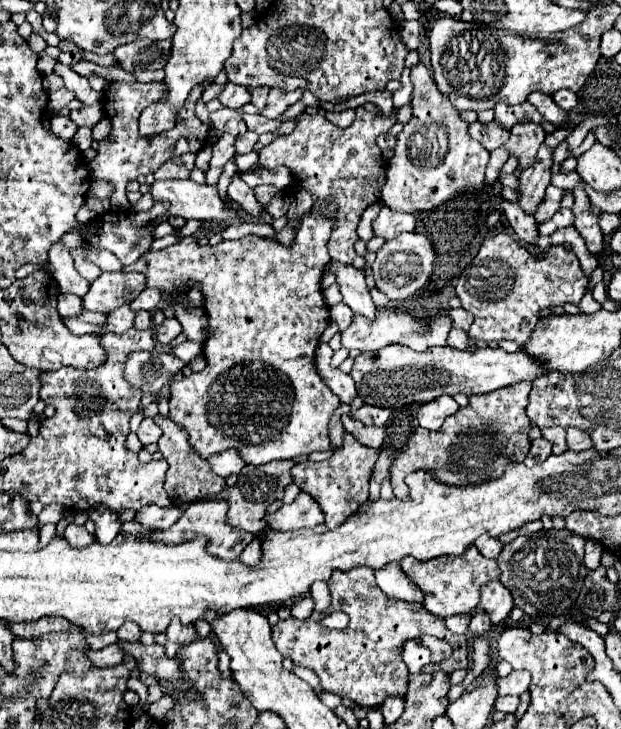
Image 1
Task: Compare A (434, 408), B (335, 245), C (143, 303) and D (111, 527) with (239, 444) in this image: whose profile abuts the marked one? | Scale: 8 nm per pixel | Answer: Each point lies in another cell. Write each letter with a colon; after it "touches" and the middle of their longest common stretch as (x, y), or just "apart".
A: apart
B: touches (330, 232)
C: touches (158, 291)
D: apart

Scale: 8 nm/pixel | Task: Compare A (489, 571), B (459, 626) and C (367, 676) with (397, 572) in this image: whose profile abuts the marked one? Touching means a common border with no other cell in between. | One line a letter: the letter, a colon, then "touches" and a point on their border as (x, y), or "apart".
A: touches (413, 582)
B: apart
C: touches (390, 594)

